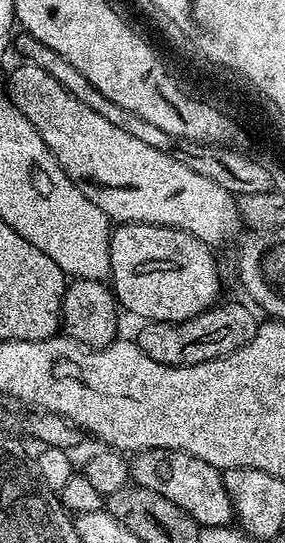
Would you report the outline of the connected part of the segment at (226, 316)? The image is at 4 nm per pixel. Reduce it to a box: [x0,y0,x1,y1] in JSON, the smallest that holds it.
[136,302,260,367]

